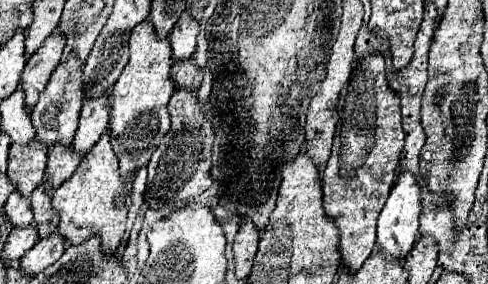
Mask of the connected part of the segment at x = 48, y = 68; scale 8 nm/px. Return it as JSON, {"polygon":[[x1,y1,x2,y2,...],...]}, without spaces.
{"polygon":[[50,34,44,40,44,44,28,58,20,82,20,88,26,92,28,110,32,110,32,106,38,102,40,92,46,88,52,70,58,66,62,58,64,46,66,46,66,38,62,34]]}

